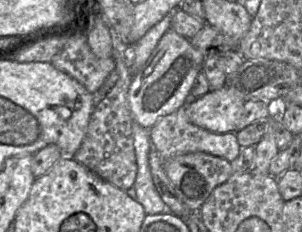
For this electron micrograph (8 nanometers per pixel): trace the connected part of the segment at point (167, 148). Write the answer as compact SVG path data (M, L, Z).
M185 107L160 118L149 129L149 135L152 148L157 151L162 160L187 153L205 152L232 162L238 157L242 148L238 144L236 133L215 133L191 123L186 115Z

